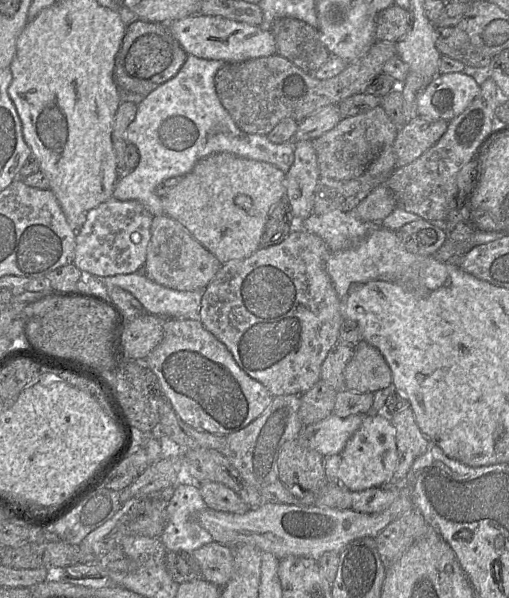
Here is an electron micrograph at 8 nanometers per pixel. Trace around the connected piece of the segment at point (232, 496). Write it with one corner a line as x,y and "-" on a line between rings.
202,482
198,484
201,496
211,509
228,513
245,513
251,508
239,495
224,484

